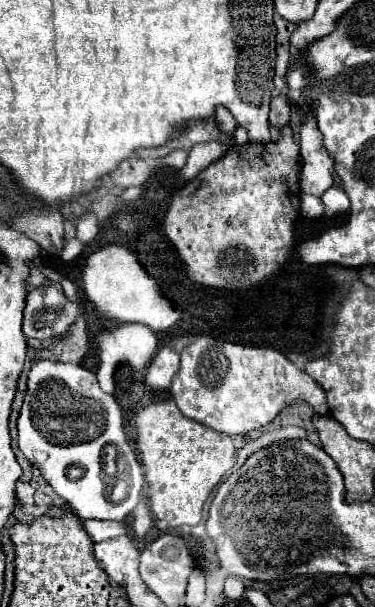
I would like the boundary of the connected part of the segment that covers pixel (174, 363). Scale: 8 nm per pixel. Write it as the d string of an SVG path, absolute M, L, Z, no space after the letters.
M164 346L152 358L146 370L146 382L156 390L168 390L178 368L180 368L180 356L172 348Z

